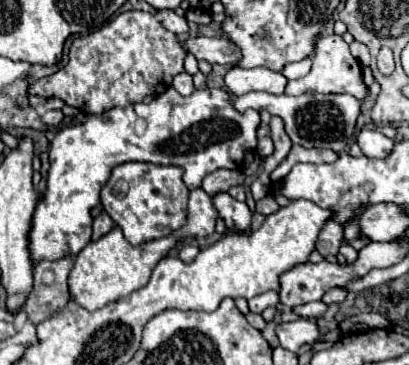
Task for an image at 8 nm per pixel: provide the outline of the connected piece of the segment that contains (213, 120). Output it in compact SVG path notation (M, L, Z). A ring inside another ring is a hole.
M173 88L165 94L153 98L147 104L133 104L129 108L109 108L101 114L87 114L85 122L67 126L59 130L49 144L49 172L47 172L47 188L37 198L37 206L31 220L29 238L29 254L33 266L41 260L59 260L65 256L77 256L85 244L91 240L91 206L99 204L99 190L109 180L115 166L125 162L151 162L151 164L173 164L185 170L185 184L189 190L201 186L203 178L219 168L241 170L245 150L255 150L257 146L257 126L259 114L249 110L239 114L231 106L231 96L225 90L199 88L191 96L181 96ZM137 120L145 120L145 130L141 134L135 132Z

